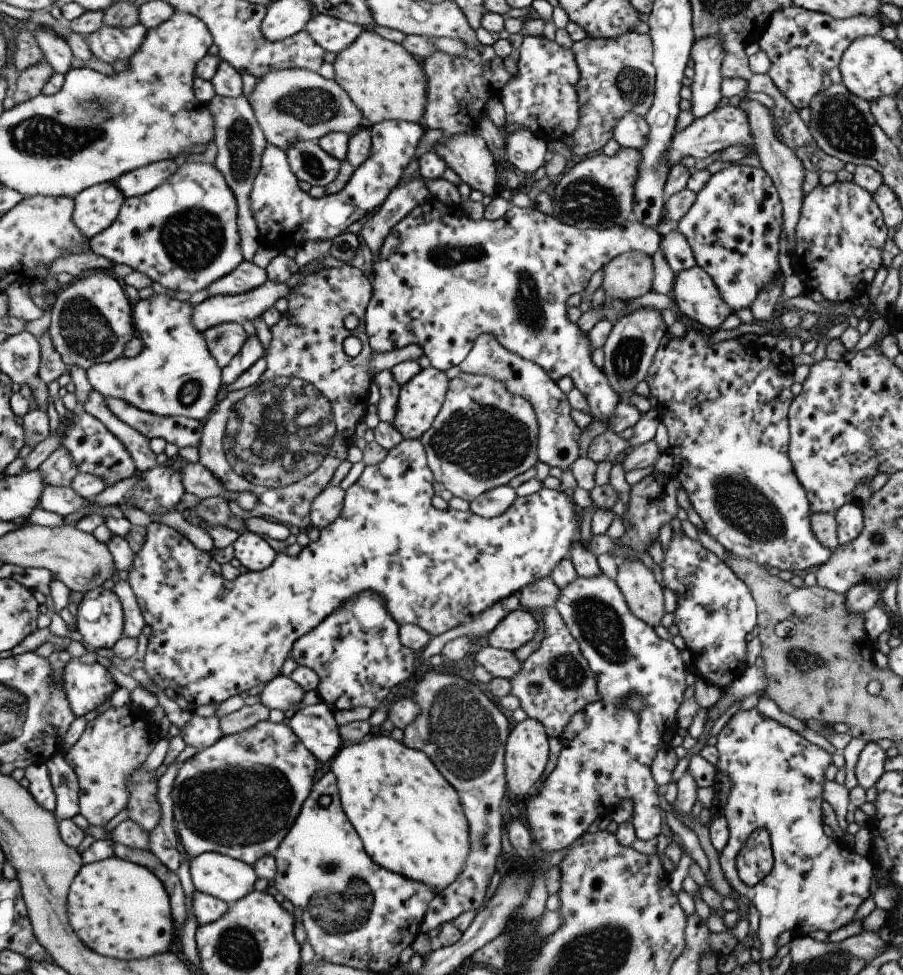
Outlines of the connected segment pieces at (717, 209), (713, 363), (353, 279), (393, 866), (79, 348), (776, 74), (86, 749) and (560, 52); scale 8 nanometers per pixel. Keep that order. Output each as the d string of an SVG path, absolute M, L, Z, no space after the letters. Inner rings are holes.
M734 164L712 174L706 186L697 192L696 202L675 227L688 240L697 265L710 274L716 288L720 290L722 300L735 313L742 308L750 308L764 286L772 284L776 276L783 276L778 262L782 224L783 206L768 173L762 168Z
M688 328L682 338L675 337L669 331L662 337L660 346L654 354L652 364L648 368L645 381L648 384L650 395L654 396L658 404L659 418L666 425L669 434L668 451L674 458L673 474L680 480L694 510L704 522L705 530L710 536L718 540L727 552L740 558L746 558L750 562L756 562L764 570L778 568L780 571L788 571L793 574L805 574L815 571L817 567L830 560L833 550L824 548L821 542L816 540L810 526L811 510L806 491L798 480L792 462L788 454L790 433L788 412L794 395L790 391L793 384L793 371L795 365L791 357L776 351L775 347L762 346L756 342L742 344L738 339L729 339L715 344L709 344L707 335L700 330Z
M344 263L343 266L338 268L323 267L310 274L310 276L304 276L304 280L294 288L290 290L290 294L286 296L288 299L288 310L282 313L278 322L270 328L272 335L269 348L265 354L268 357L268 371L264 374L261 381L254 385L251 389L245 388L234 392L228 392L226 398L224 398L219 404L214 406L214 410L209 414L209 417L203 422L202 438L200 439L199 450L199 463L205 466L222 482L222 486L228 490L228 492L239 491L253 491L258 495L258 506L254 514L258 517L272 518L272 520L278 520L279 523L290 526L296 526L302 528L302 530L308 531L311 528L310 525L310 507L314 498L320 494L328 485L330 480L336 472L336 469L344 460L347 460L348 449L351 447L354 441L354 432L356 424L364 419L365 411L367 409L369 390L373 382L374 376L370 376L370 358L372 358L372 350L368 340L368 334L364 328L364 319L366 316L366 308L372 298L373 285L368 278L358 269L351 264ZM354 315L358 318L358 326L351 330L346 328L346 317ZM348 336L357 336L361 339L362 350L355 356L350 357L344 352L342 344Z
M373 732L368 741L344 744L331 762L330 770L338 782L342 808L362 838L366 854L378 866L432 886L438 892L448 888L462 874L470 854L468 820L458 793L426 754L404 746L402 741L394 740L391 736Z
M94 272L86 278L63 286L56 302L50 307L48 334L54 350L70 366L88 370L94 364L114 362L123 356L124 346L137 336L132 318L132 304L117 278Z
M792 5L777 10L769 18L769 25L760 37L759 47L770 59L768 74L774 86L788 98L788 102L800 111L810 104L818 90L822 90L822 78L826 72L836 68L849 44L862 36L878 35L882 29L880 16L852 16L852 18L837 19L810 11L800 6Z
M133 702L121 707L112 706L87 722L78 741L63 755L78 777L80 787L80 794L78 794L79 813L88 820L90 825L106 826L118 812L125 808L130 800L128 778L134 770L138 770L142 766L159 739L158 721L154 721L154 718L151 717L151 710L141 709Z
M524 36L520 49L520 57L517 60L517 73L512 80L501 89L500 102L505 108L506 122L508 125L518 123L525 126L534 135L545 143L554 140L565 140L572 136L572 132L578 126L580 114L578 114L578 95L576 84L580 80L578 66L574 52L570 48L564 48L556 41L550 41L544 36Z

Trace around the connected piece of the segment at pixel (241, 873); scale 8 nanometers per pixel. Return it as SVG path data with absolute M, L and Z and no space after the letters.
M205 852L190 861L190 874L195 890L220 898L229 905L238 902L254 890L258 880L253 865L215 852Z

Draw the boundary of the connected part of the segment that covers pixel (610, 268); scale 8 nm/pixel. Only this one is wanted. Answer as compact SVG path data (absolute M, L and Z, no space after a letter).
M632 250L619 254L604 268L601 284L608 298L632 300L644 296L652 288L654 268L652 255Z

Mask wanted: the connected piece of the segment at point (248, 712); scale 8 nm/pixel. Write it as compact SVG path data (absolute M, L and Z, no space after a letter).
M261 702L254 705L244 705L239 710L219 719L223 736L238 734L243 730L256 726L258 722L268 721L270 709Z

